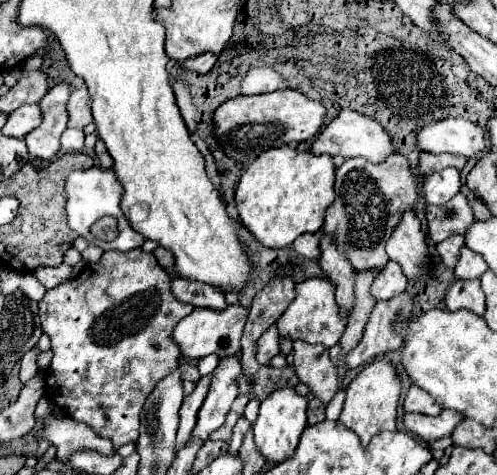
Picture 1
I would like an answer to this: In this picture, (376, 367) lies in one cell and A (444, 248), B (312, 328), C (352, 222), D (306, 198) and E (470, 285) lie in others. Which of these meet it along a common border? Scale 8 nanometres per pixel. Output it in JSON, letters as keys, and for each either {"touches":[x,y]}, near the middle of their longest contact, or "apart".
{"A":"apart","B":"apart","C":"apart","D":"apart","E":"apart"}

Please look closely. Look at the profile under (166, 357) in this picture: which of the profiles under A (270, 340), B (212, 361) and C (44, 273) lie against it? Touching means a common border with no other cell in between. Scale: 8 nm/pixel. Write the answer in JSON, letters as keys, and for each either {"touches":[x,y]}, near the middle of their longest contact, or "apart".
{"A":"apart","B":"apart","C":{"touches":[61,282]}}

